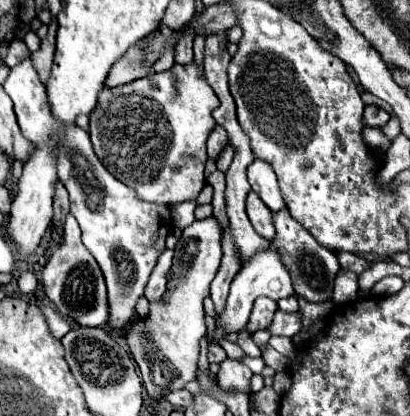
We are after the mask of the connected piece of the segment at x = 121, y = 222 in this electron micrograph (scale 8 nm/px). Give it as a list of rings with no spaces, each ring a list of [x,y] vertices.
[[[71,127],[67,137],[63,137],[63,141],[59,145],[59,153],[63,151],[63,147],[67,147],[67,151],[69,151],[71,145],[73,145],[73,169],[59,169],[59,179],[69,191],[71,213],[75,215],[75,219],[81,227],[83,245],[97,259],[97,263],[105,275],[107,293],[109,293],[109,309],[111,309],[109,325],[115,329],[121,329],[133,321],[135,303],[143,295],[143,287],[149,279],[149,273],[153,271],[153,267],[157,263],[157,257],[165,251],[165,239],[169,235],[169,225],[171,225],[171,211],[169,211],[169,205],[153,205],[153,203],[139,201],[137,193],[131,187],[117,181],[97,159],[87,131],[83,131],[79,127]]]

